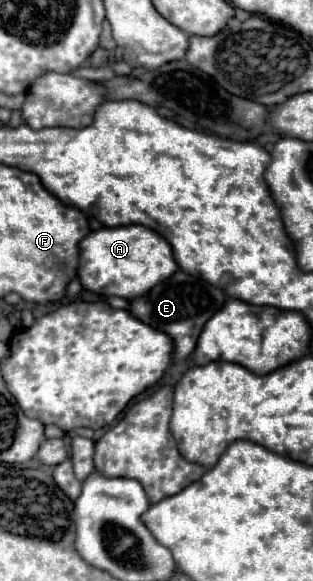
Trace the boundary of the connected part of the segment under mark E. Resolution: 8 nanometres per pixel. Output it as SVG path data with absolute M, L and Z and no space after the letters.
M177 271L169 281L153 287L147 295L133 299L129 311L143 323L159 331L165 331L175 343L173 359L181 361L181 359L187 359L195 351L203 325L211 319L213 313L219 311L219 307L227 303L227 299L229 297L221 289L213 287L211 283L205 283L203 279L197 279L185 271Z

